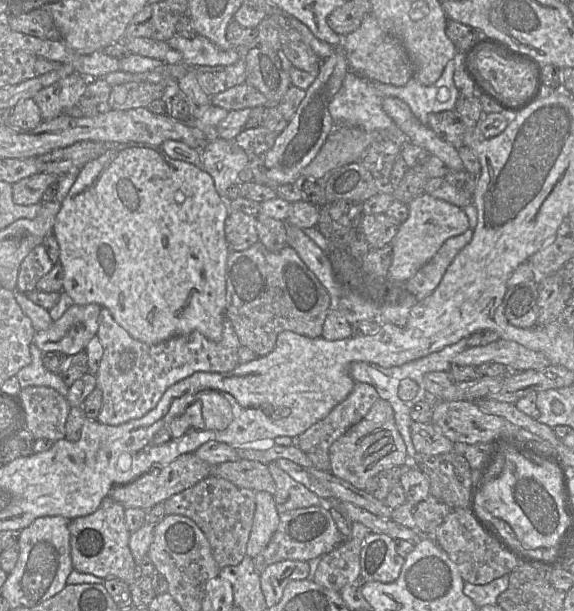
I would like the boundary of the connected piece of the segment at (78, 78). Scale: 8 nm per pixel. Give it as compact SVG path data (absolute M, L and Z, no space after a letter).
M74 72L57 81L53 85L43 88L34 97L40 109L41 117L52 120L79 103L87 86L87 78Z

